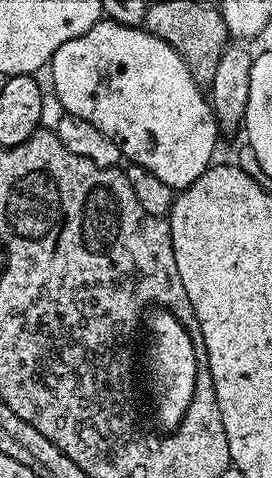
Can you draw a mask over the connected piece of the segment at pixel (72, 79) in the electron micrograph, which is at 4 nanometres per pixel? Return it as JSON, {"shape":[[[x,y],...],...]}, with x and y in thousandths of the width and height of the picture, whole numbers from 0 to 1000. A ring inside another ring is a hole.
{"shape":[[[393,36],[371,38],[368,46],[349,48],[331,61],[316,61],[316,69],[301,69],[301,77],[272,77],[272,86],[243,86],[243,94],[213,100],[184,134],[188,149],[191,182],[206,188],[206,207],[235,222],[232,230],[246,238],[301,245],[360,270],[375,270],[375,278],[390,278],[390,287],[404,287],[404,295],[419,295],[419,303],[434,303],[445,326],[460,335],[474,333],[467,337],[474,343],[551,354],[551,362],[566,362],[566,370],[610,379],[610,387],[625,387],[640,395],[695,391],[713,379],[728,379],[728,370],[743,370],[743,362],[761,358],[783,339],[779,322],[794,316],[801,268],[776,213],[757,205],[743,184],[721,176],[713,161],[699,161],[699,144],[684,144],[669,119],[654,119],[643,103],[610,86],[596,86],[529,63],[526,54],[482,56],[423,48],[415,40]]]}

